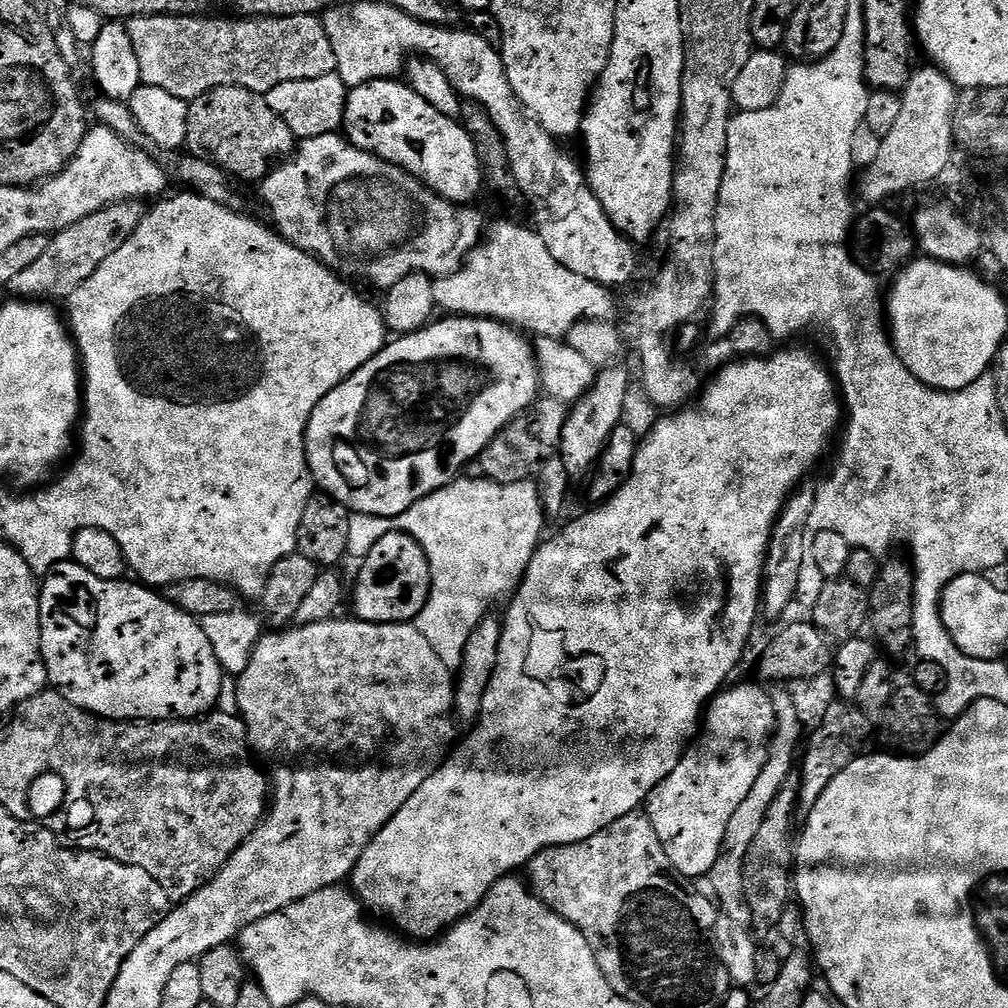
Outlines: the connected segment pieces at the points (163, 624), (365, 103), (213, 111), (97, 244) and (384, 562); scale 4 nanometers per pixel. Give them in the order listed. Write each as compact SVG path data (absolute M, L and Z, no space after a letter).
M71 559L54 565L48 575L43 577L40 590L40 637L42 638L44 665L48 671L51 687L62 693L70 702L74 702L74 706L92 712L95 716L103 716L105 720L123 720L125 722L195 720L211 713L217 707L216 699L220 696L220 687L223 686L224 680L226 681L218 658L214 658L214 650L210 647L210 641L206 639L206 634L196 617L178 610L178 606L166 602L159 591L153 590L143 583L133 582L128 578L122 580L98 578L98 574L90 574L90 570L82 570L82 566L78 566Z
M396 78L375 80L351 89L344 111L343 135L355 148L372 152L378 158L396 164L420 180L429 191L436 192L451 204L464 206L475 201L472 199L479 194L480 188L482 192L482 173L478 154L474 154L472 135L460 124L459 119L438 114L438 110L434 110L434 106L430 106L426 98L418 95L407 83L399 84L400 82Z
M222 86L191 101L186 118L186 148L199 160L210 162L240 180L263 181L277 162L293 155L298 137L270 110L261 93L238 86Z
M121 200L119 204L111 204L86 218L82 222L74 222L60 229L49 239L46 251L37 258L34 266L27 268L23 274L17 274L14 282L10 282L7 291L16 298L27 298L36 302L43 298L48 302L67 301L68 297L122 246L138 230L146 208L138 200Z
M390 531L378 538L367 557L359 565L360 573L356 576L356 589L351 589L352 608L355 619L371 624L406 624L415 621L426 606L432 575L430 562L422 546L405 532Z

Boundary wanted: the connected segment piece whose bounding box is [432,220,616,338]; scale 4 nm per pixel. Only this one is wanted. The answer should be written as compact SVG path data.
M508 220L498 221L493 228L491 225L467 260L448 276L433 279L432 285L441 313L498 320L525 333L533 332L536 338L564 338L579 320L612 320L616 312L605 285L566 270L546 250L546 242L535 230Z

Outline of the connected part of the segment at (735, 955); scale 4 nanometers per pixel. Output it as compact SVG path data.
M776 756L772 764L766 762L762 766L762 774L758 774L758 782L754 782L754 790L746 794L746 802L734 810L734 818L730 818L730 826L726 826L726 838L722 842L722 850L718 854L718 862L714 862L711 872L708 873L707 883L712 883L711 895L716 906L716 953L726 966L733 985L752 986L756 984L756 932L754 921L750 914L750 906L746 902L746 894L742 886L742 870L746 862L746 850L750 850L750 842L758 830L762 830L762 822L766 822L766 812L770 810L770 802L778 798L782 786L788 781L794 768L788 765L788 756Z

